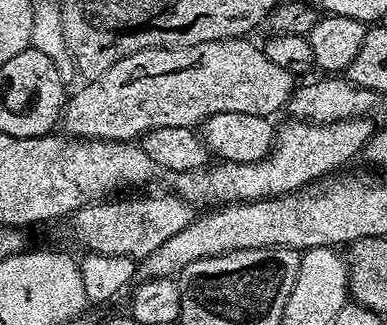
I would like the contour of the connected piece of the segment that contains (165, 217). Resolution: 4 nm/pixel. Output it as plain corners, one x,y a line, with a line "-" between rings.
167,193
168,195
140,195
137,199
124,199
128,197
112,197
102,203
91,203
71,216
73,223
72,231
82,246
88,247
89,252
104,255
126,255
133,261
139,261
144,256
154,253
162,241
166,241
174,233
186,229
186,225
192,222
194,211
189,204
185,203
179,195

